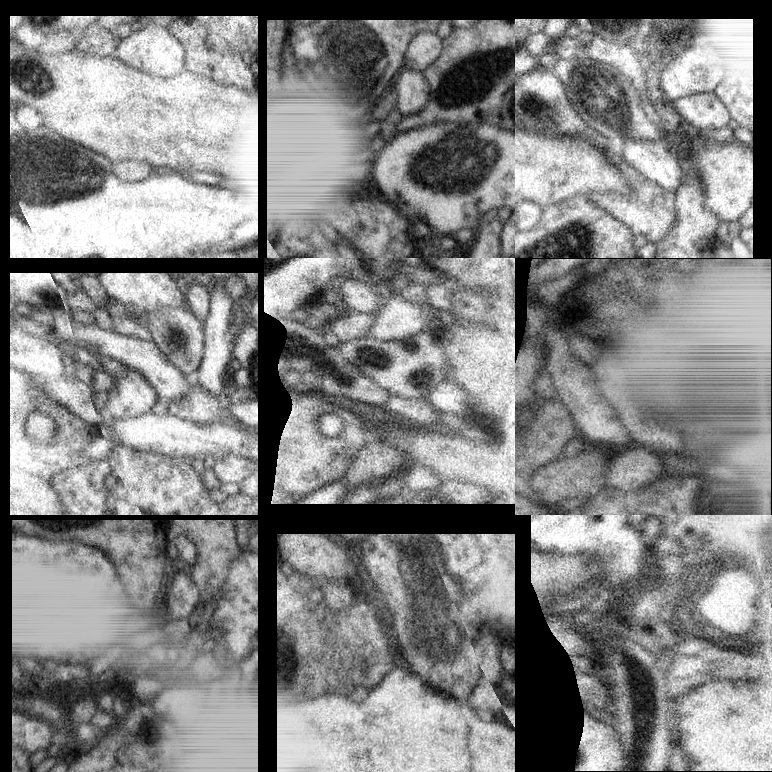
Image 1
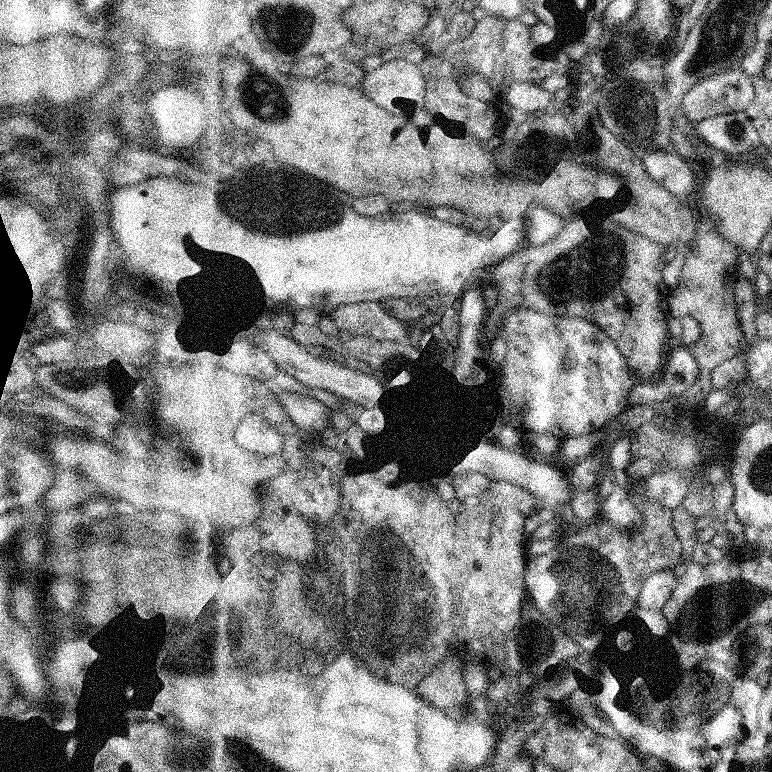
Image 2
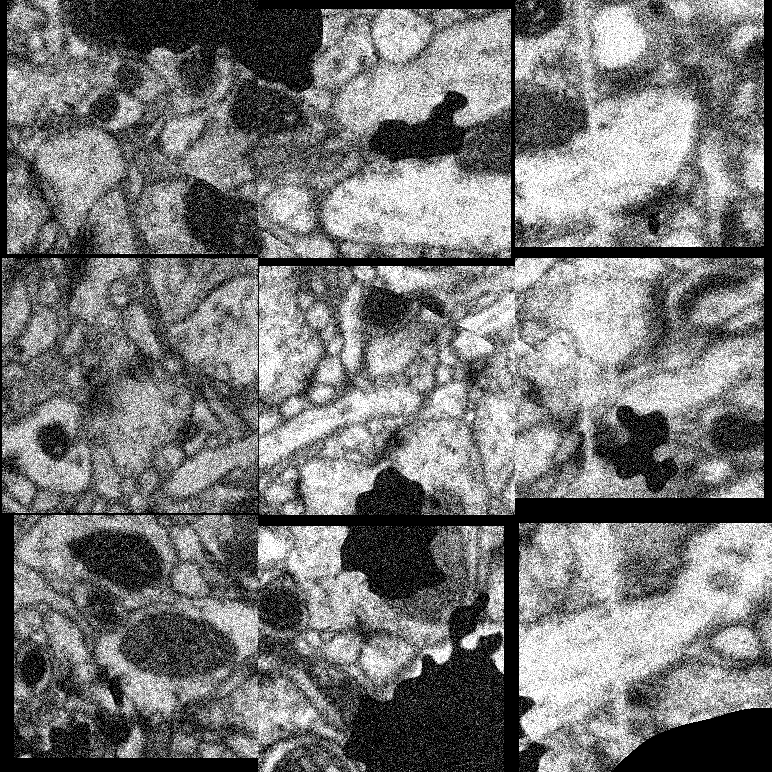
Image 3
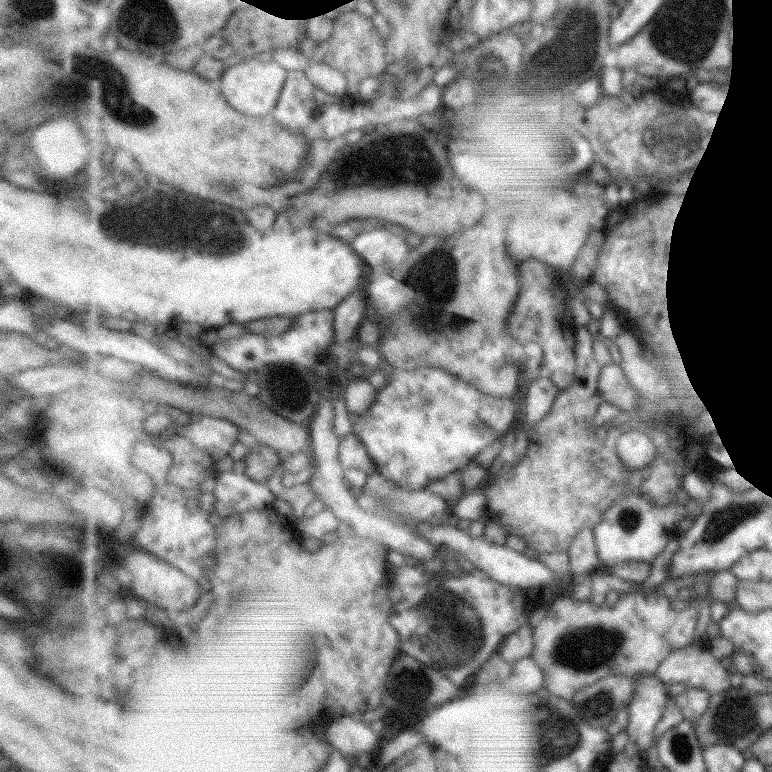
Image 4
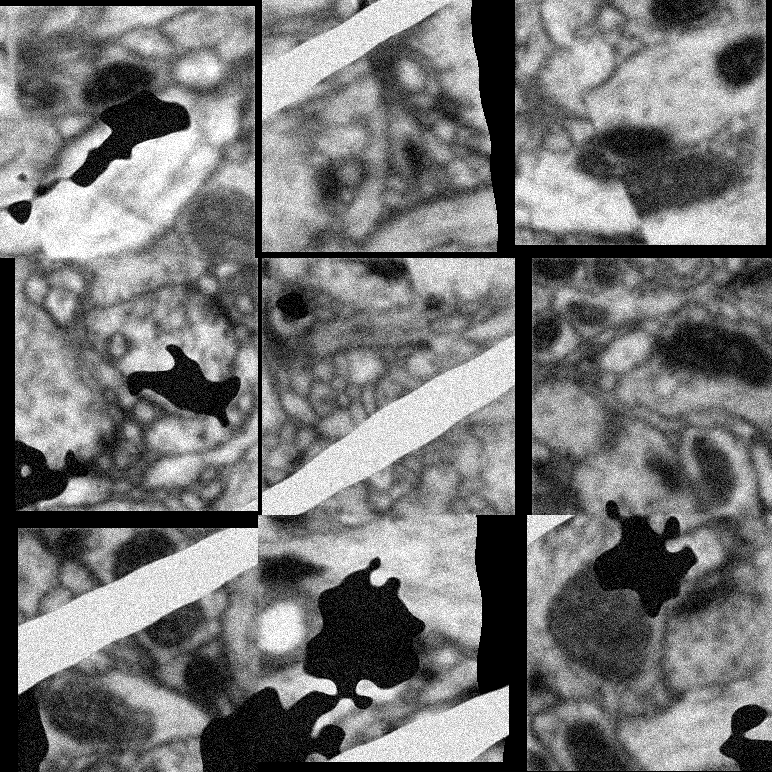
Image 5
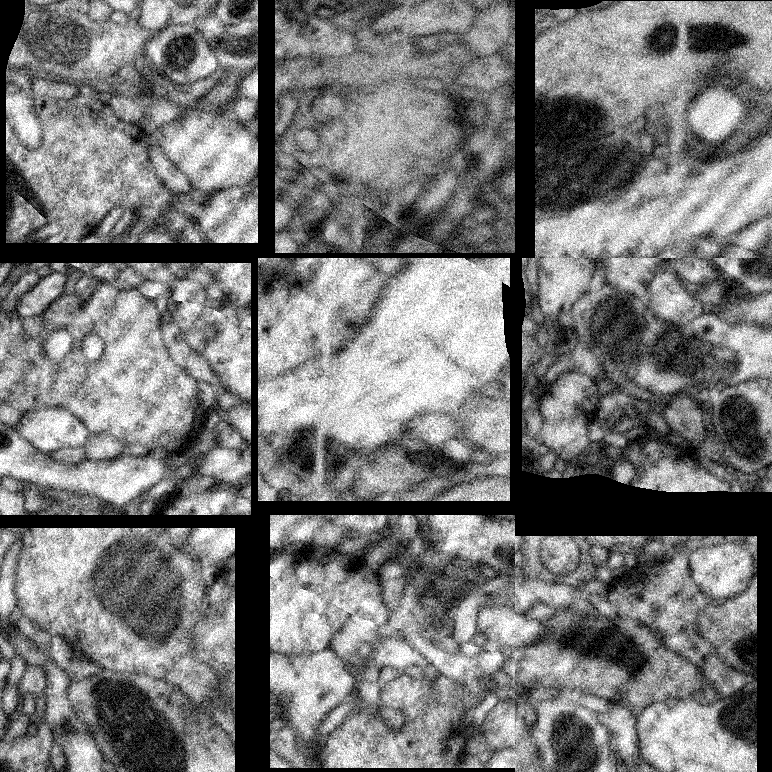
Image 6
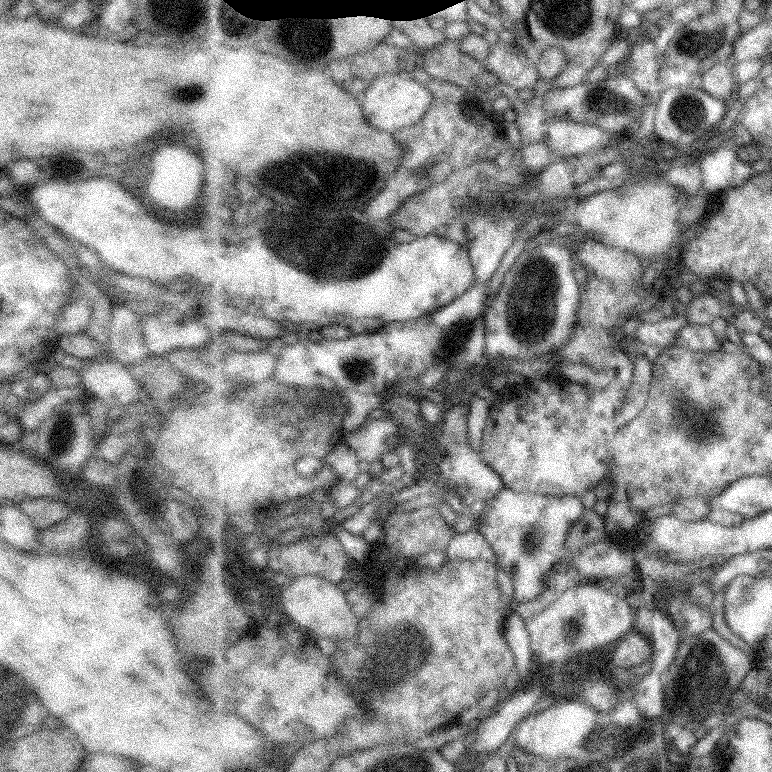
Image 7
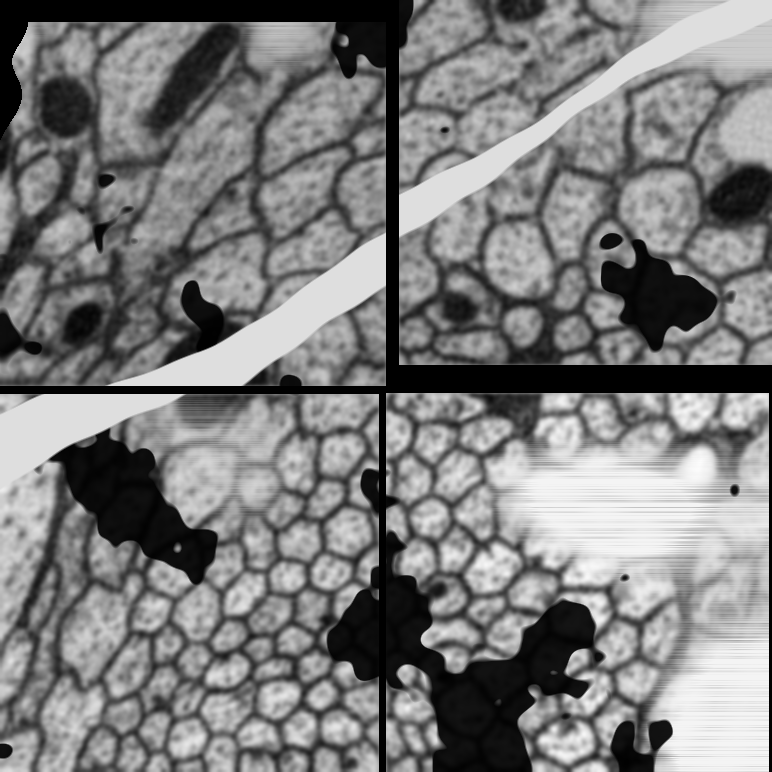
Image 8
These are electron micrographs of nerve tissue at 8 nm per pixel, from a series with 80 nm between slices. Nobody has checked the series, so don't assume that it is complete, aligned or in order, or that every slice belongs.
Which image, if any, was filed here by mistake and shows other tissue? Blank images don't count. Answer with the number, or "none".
8

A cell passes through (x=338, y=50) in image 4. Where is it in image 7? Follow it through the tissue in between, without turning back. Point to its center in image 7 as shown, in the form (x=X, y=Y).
(x=511, y=65)

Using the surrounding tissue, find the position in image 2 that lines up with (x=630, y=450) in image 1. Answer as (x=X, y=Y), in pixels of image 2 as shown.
(x=66, y=718)

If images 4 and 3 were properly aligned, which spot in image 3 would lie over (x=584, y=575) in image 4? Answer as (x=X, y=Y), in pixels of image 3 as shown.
(x=106, y=499)

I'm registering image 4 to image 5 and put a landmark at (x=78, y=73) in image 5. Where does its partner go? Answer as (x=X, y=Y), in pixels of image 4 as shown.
(x=22, y=546)

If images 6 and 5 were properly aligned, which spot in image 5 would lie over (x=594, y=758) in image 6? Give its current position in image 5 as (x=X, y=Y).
(x=735, y=485)

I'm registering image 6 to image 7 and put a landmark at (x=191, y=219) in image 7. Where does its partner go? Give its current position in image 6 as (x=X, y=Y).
(x=697, y=163)

